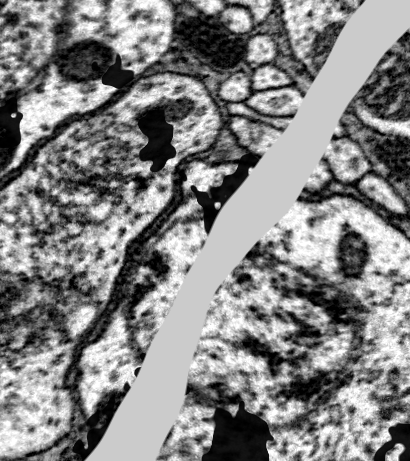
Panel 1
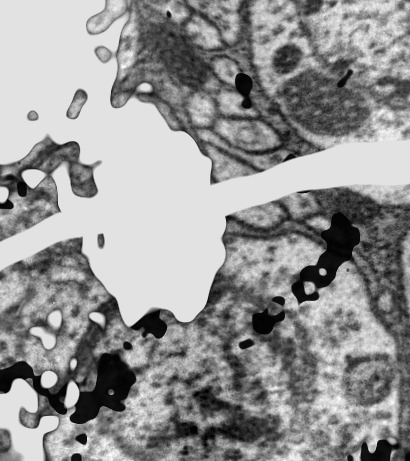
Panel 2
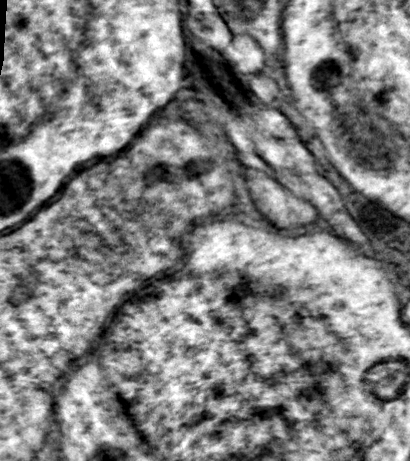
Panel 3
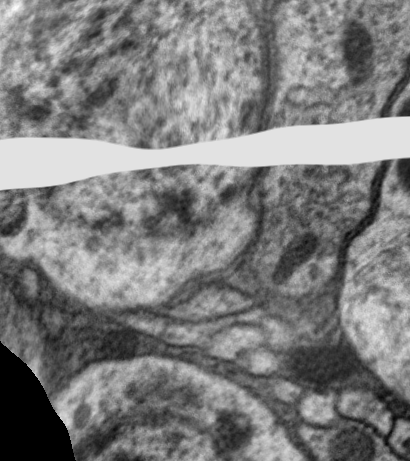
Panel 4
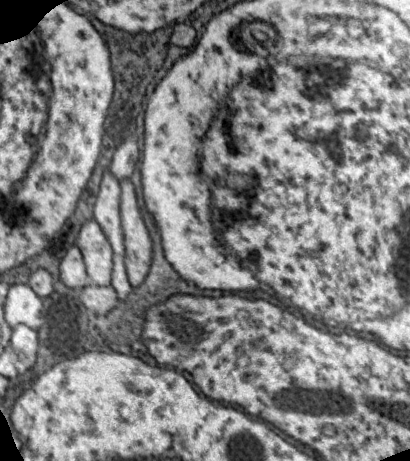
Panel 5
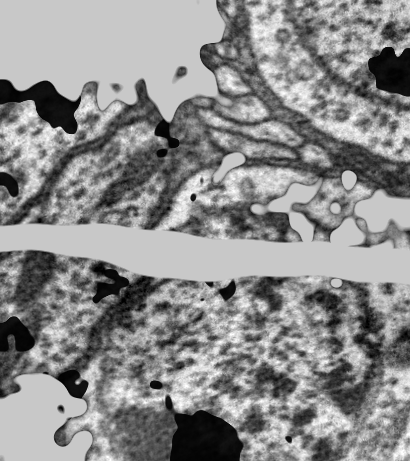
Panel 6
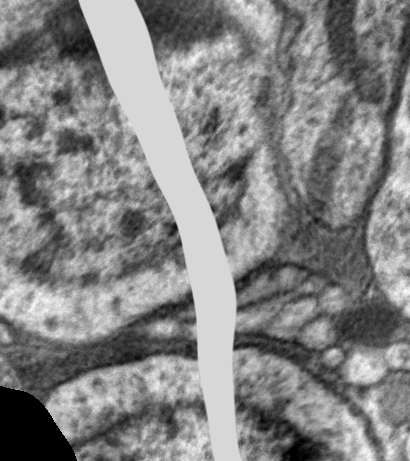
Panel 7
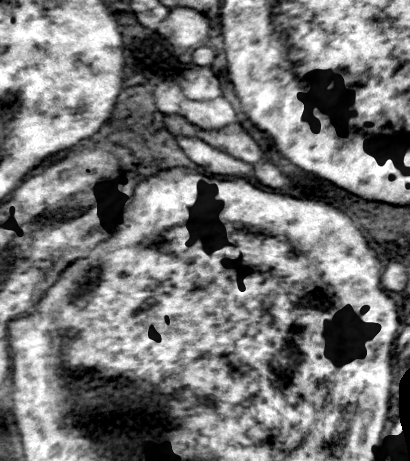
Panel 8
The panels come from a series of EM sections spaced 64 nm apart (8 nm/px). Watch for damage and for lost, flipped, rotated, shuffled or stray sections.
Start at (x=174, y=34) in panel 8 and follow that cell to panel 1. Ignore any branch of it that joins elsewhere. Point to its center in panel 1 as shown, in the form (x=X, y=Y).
(x=238, y=20)

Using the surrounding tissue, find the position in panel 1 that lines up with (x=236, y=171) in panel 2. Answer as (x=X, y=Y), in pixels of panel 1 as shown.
(x=254, y=128)

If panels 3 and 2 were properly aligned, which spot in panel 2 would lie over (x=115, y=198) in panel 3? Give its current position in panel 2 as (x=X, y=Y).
(x=79, y=177)

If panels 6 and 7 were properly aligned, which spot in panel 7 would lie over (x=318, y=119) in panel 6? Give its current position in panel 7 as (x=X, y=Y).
(x=180, y=364)

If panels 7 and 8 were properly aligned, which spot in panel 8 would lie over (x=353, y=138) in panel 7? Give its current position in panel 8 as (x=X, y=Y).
(x=47, y=202)

